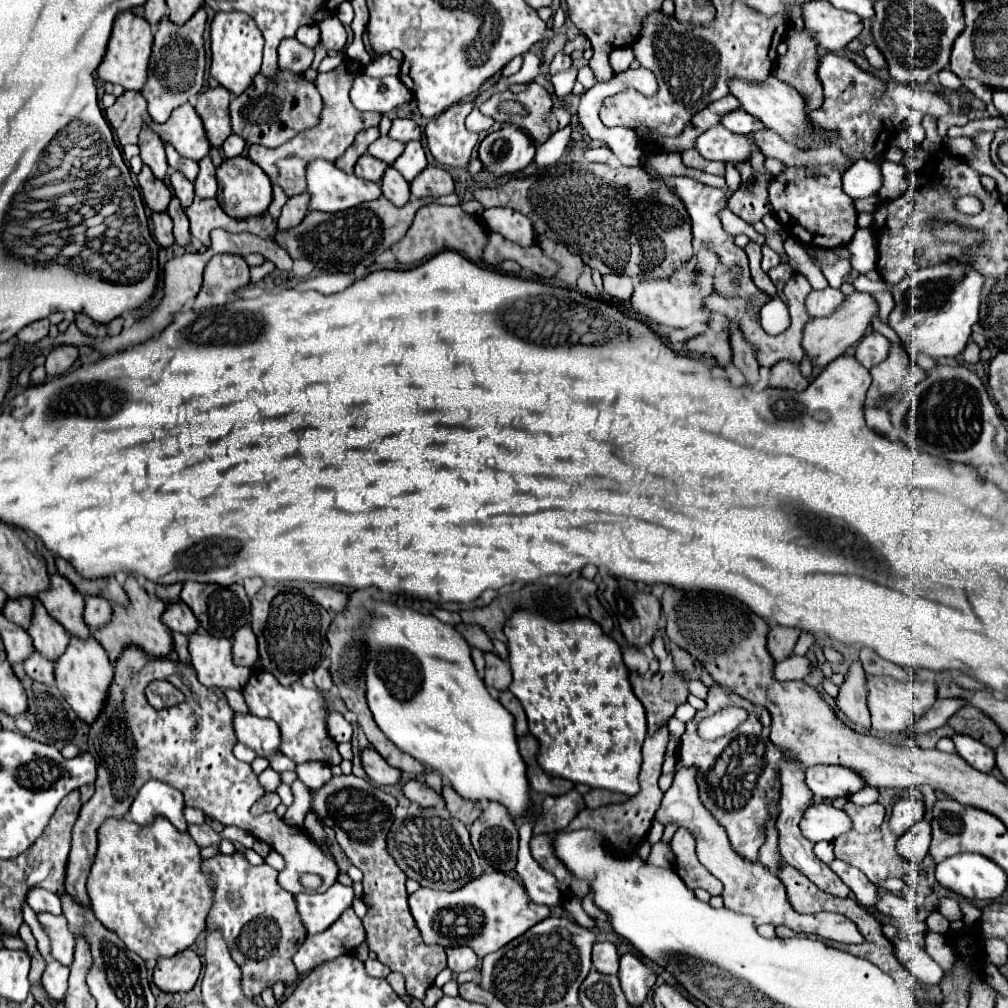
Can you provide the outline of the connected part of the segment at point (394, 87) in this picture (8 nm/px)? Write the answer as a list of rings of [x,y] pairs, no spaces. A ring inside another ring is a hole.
[[[359,75],[351,89],[351,101],[359,111],[389,113],[395,107],[409,103],[411,99],[411,91],[407,91],[407,87],[397,77],[373,79],[367,75]]]

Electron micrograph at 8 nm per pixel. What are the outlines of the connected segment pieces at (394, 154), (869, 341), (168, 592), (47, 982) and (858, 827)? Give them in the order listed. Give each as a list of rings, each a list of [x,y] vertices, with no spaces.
[[[379,137],[377,141],[373,141],[373,143],[369,145],[369,153],[371,153],[373,157],[389,163],[389,165],[403,153],[403,149],[405,149],[403,143],[391,141],[389,137]]]
[[[871,331],[871,333],[867,333],[867,335],[859,341],[855,357],[857,357],[857,361],[859,361],[863,367],[871,369],[875,363],[879,363],[881,359],[885,359],[887,353],[889,353],[889,341],[887,341],[881,333]]]
[[[175,583],[175,585],[167,585],[167,587],[161,587],[157,585],[157,597],[163,599],[165,603],[177,603],[179,601],[179,593],[181,593],[181,583]]]
[[[51,959],[47,963],[47,969],[43,973],[43,985],[49,997],[57,1003],[61,1003],[67,995],[67,977],[69,977],[69,967],[61,965],[59,961]]]
[[[847,801],[843,811],[849,815],[853,827],[851,827],[851,831],[847,831],[847,833],[843,833],[835,839],[835,857],[849,863],[849,865],[853,865],[853,867],[857,867],[857,869],[861,869],[871,883],[879,883],[879,881],[887,879],[889,871],[887,871],[887,867],[881,859],[883,839],[881,839],[881,829],[879,829],[881,823],[883,823],[883,817],[885,817],[883,805],[879,805],[879,803],[855,805],[853,801]]]

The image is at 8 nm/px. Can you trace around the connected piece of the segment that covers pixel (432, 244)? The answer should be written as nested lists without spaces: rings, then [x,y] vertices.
[[[429,203],[427,207],[421,207],[415,213],[415,219],[413,219],[409,231],[405,233],[405,237],[399,243],[395,243],[391,247],[391,251],[397,259],[397,263],[403,263],[403,265],[419,263],[419,261],[423,261],[427,257],[433,257],[433,255],[437,255],[441,251],[447,251],[447,249],[465,255],[469,261],[473,261],[477,265],[487,265],[483,261],[485,245],[487,245],[487,229],[479,219],[465,213],[459,205],[449,207],[449,205]]]

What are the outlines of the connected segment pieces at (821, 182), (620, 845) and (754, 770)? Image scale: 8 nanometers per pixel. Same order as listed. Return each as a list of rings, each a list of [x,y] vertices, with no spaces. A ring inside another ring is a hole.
[[[831,165],[787,167],[769,185],[769,205],[783,229],[807,245],[835,249],[837,245],[847,245],[857,231],[853,199],[841,187],[841,171]]]
[[[667,723],[663,727],[659,727],[653,735],[647,735],[645,743],[643,743],[643,765],[641,765],[641,775],[639,775],[639,781],[641,781],[641,791],[631,797],[629,801],[625,803],[615,803],[615,805],[605,805],[605,807],[599,807],[595,811],[591,809],[583,809],[569,825],[571,825],[571,831],[573,829],[581,829],[581,827],[591,827],[595,831],[599,831],[609,845],[615,847],[615,851],[621,855],[621,857],[627,857],[631,853],[637,851],[641,839],[647,835],[649,831],[649,825],[653,821],[653,815],[655,811],[659,809],[659,803],[661,803],[661,797],[663,797],[663,791],[659,789],[657,785],[657,779],[661,777],[661,763],[663,763],[663,757],[665,757],[665,747],[667,747],[667,739],[669,739],[669,731],[667,731]]]
[[[713,685],[707,693],[707,707],[703,711],[695,713],[695,719],[687,723],[687,729],[681,737],[681,753],[677,767],[695,765],[697,767],[697,785],[703,805],[711,811],[711,815],[717,819],[717,823],[727,831],[727,837],[731,841],[731,847],[735,853],[739,853],[743,859],[755,863],[757,851],[763,845],[763,819],[769,815],[769,811],[777,811],[777,799],[779,799],[779,759],[781,753],[773,747],[769,737],[763,735],[763,725],[755,715],[755,705],[749,699],[739,697],[729,687]],[[727,705],[741,705],[747,707],[749,717],[747,721],[731,731],[731,735],[717,739],[715,743],[699,741],[695,733],[697,719],[703,719],[703,715],[713,715],[715,711],[727,707]]]

